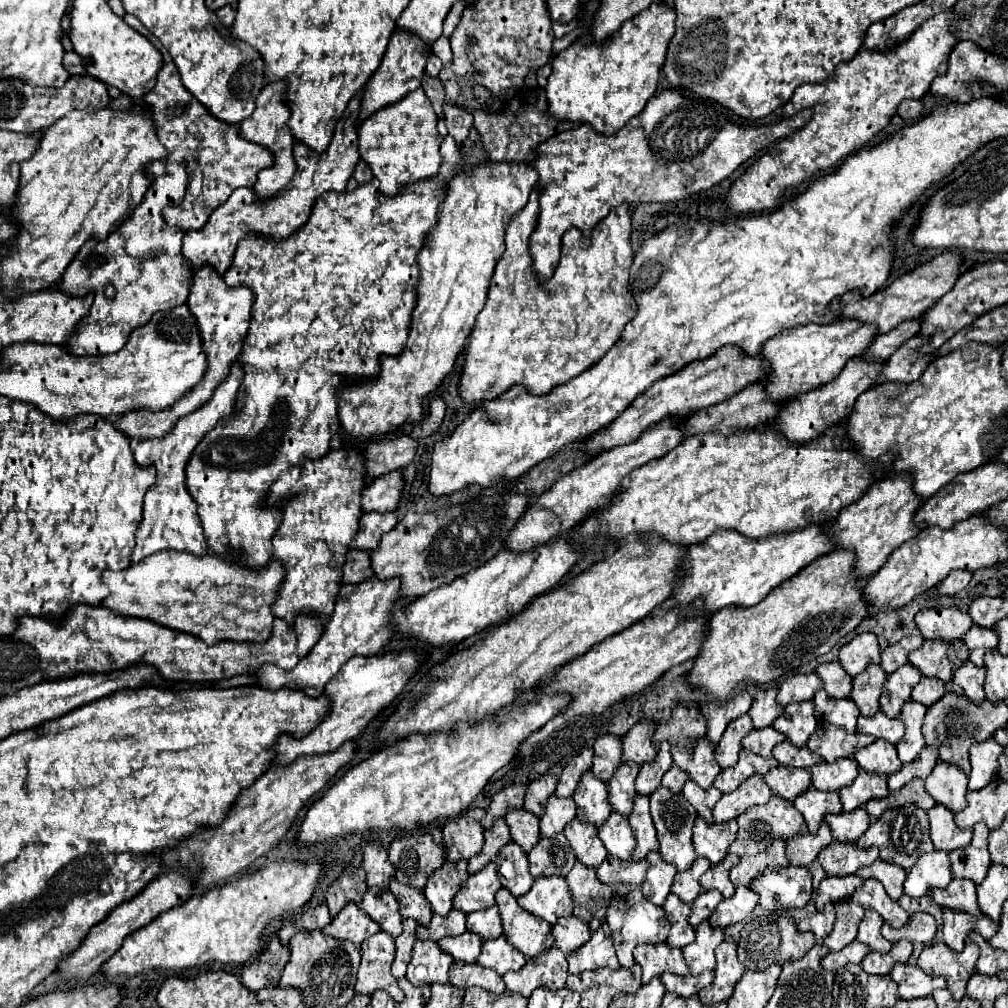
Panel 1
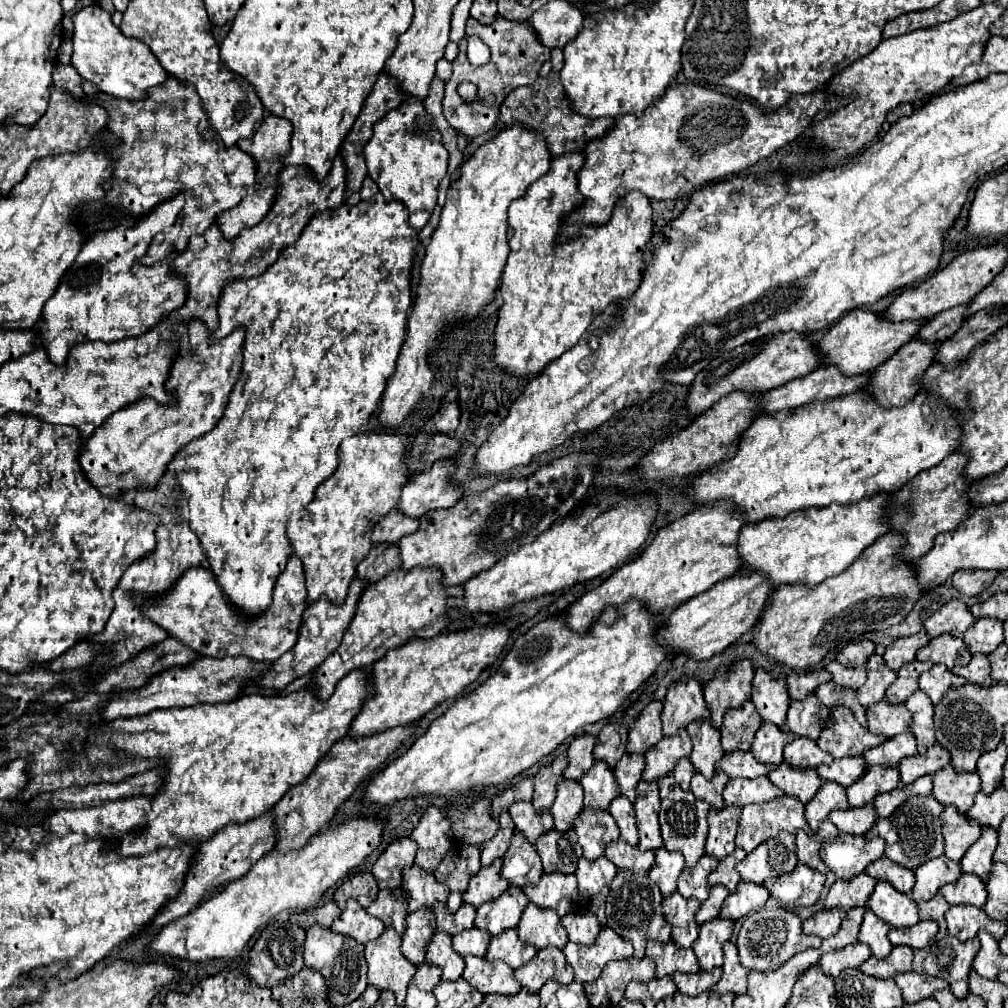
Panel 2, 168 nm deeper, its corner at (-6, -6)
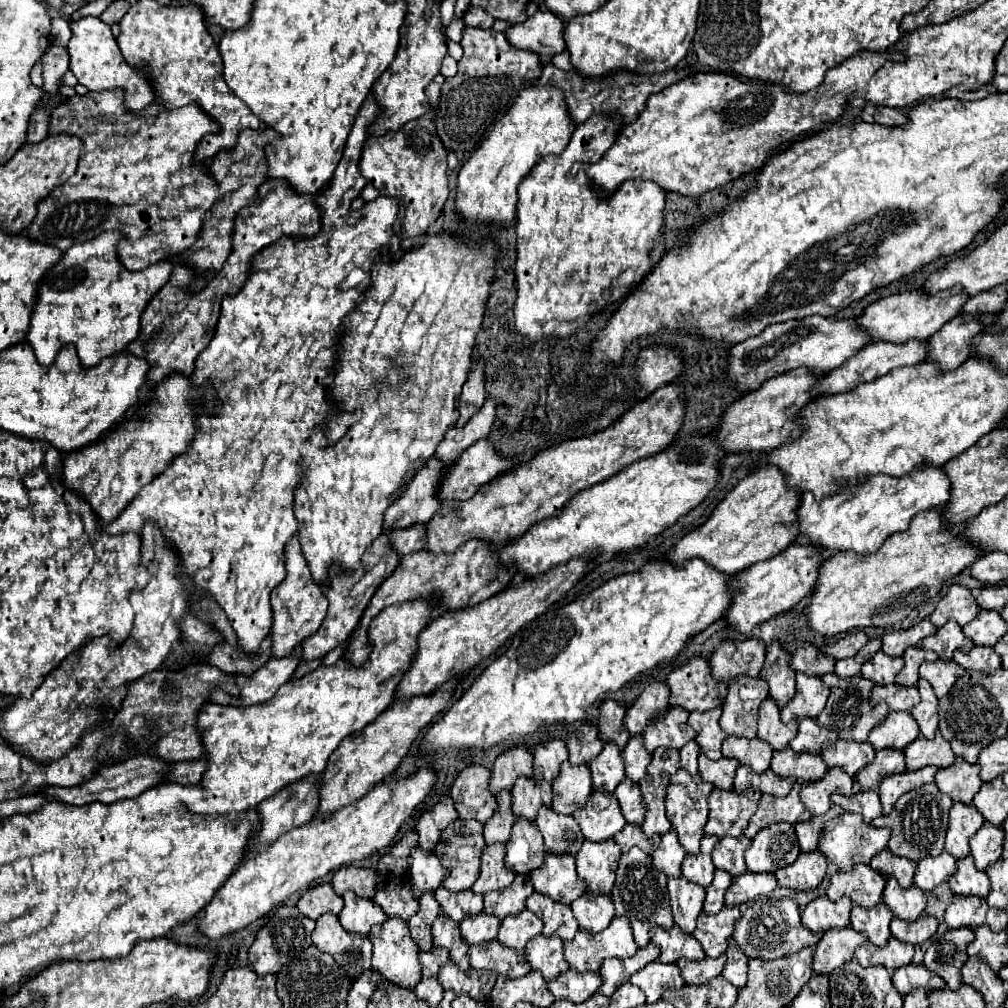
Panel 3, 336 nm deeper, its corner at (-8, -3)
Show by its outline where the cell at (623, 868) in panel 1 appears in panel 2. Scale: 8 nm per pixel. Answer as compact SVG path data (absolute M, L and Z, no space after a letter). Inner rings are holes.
M616 840L606 846L604 856L616 864L618 870L648 872L654 864L654 852L640 852L634 846L626 846L624 840Z

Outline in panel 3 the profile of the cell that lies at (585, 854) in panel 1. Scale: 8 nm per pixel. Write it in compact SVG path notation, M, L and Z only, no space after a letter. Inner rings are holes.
M604 791L590 793L586 805L576 809L572 815L588 841L612 839L626 825L618 799Z

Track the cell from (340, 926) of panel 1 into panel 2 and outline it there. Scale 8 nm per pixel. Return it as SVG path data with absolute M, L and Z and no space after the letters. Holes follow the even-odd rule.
M348 900L346 910L340 918L334 920L330 930L342 936L350 936L360 944L368 944L376 940L384 932L384 928L386 926L378 918L366 914L366 910L356 900Z

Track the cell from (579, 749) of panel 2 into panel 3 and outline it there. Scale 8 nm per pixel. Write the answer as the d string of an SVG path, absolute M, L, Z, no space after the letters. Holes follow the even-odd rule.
M584 723L582 727L574 729L566 741L570 763L590 763L604 747L604 741L598 737L598 727L594 723Z

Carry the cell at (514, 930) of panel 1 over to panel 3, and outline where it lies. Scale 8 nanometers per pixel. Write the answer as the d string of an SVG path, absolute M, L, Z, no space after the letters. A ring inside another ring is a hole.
M532 893L526 901L526 907L538 917L542 917L544 935L560 935L562 941L570 941L578 933L578 921L574 919L572 909L568 905L552 901L542 893Z

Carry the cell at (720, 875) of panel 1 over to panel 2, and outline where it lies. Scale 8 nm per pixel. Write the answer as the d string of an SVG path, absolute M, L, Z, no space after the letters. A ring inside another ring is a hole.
M734 850L728 858L720 860L718 868L708 876L710 886L722 884L722 886L728 888L730 894L734 894L734 892L736 892L736 886L738 886L738 882L740 882L740 874L734 870L734 866L736 866L744 856L746 856L744 850Z

